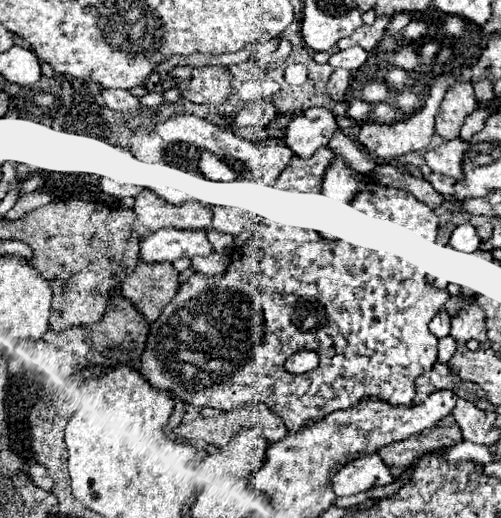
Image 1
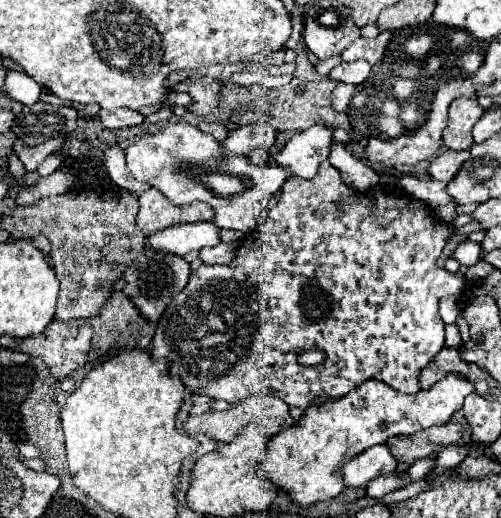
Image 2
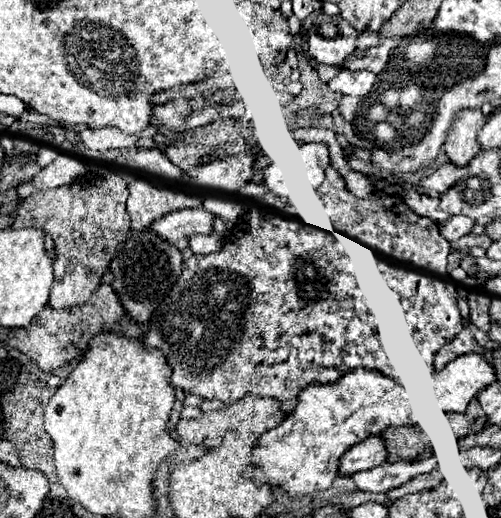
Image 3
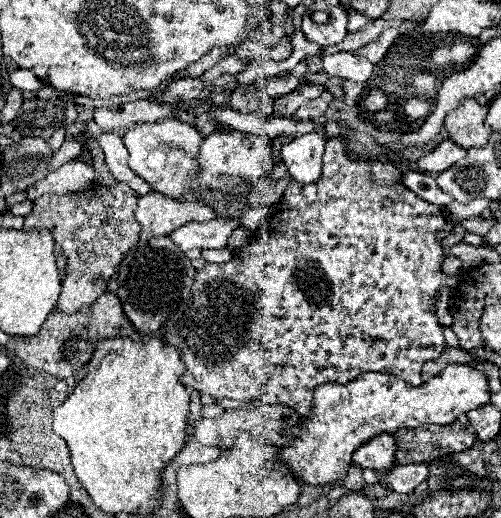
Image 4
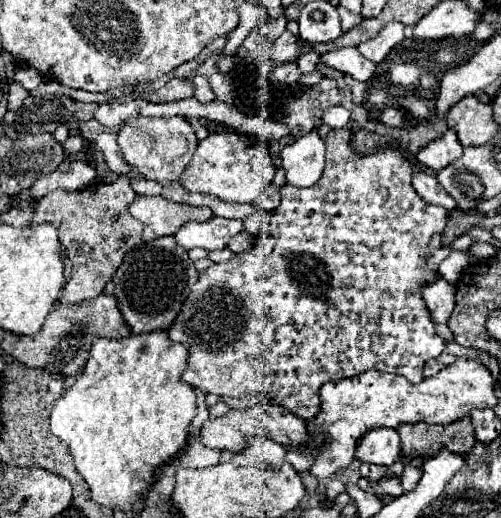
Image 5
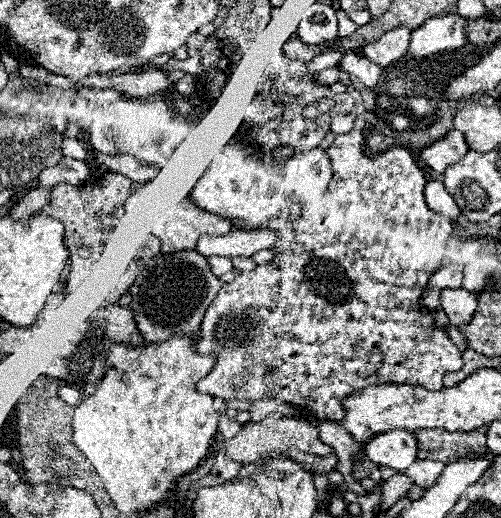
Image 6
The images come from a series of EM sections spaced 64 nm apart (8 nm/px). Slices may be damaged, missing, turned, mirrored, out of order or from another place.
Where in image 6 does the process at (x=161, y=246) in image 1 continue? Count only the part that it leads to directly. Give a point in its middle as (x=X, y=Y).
(x=237, y=243)

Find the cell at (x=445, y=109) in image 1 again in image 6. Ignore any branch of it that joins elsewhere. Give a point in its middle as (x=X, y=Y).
(x=484, y=129)

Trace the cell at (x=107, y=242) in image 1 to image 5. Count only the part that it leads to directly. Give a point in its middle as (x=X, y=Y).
(x=94, y=226)

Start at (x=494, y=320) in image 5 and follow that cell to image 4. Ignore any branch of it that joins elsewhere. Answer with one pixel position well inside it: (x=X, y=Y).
(x=500, y=334)

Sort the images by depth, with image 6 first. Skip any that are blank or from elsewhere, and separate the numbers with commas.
6, 5, 4, 3, 2, 1

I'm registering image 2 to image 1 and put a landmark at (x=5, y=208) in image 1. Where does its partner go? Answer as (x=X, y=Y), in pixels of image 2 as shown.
(x=12, y=198)

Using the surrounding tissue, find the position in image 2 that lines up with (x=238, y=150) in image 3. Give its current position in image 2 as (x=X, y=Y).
(x=259, y=123)

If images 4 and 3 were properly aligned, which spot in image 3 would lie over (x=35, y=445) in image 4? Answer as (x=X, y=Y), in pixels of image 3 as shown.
(x=22, y=443)

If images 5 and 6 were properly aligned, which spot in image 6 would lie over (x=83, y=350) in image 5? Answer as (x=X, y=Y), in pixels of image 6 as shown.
(x=101, y=361)

